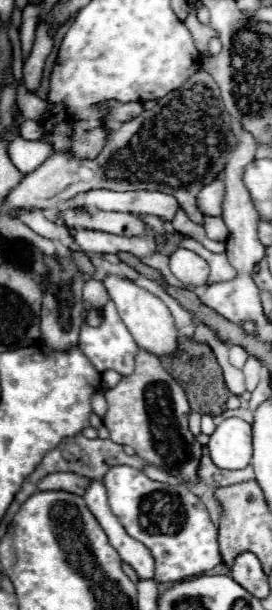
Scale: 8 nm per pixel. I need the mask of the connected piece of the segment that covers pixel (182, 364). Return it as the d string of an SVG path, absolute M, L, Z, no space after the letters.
M180 337L176 353L172 353L168 357L162 357L162 363L174 379L180 379L180 385L186 391L186 397L188 397L188 403L190 403L192 411L198 411L202 415L220 415L226 409L226 399L228 399L230 391L224 383L222 369L220 369L220 365L218 365L210 347L194 343L188 337Z

